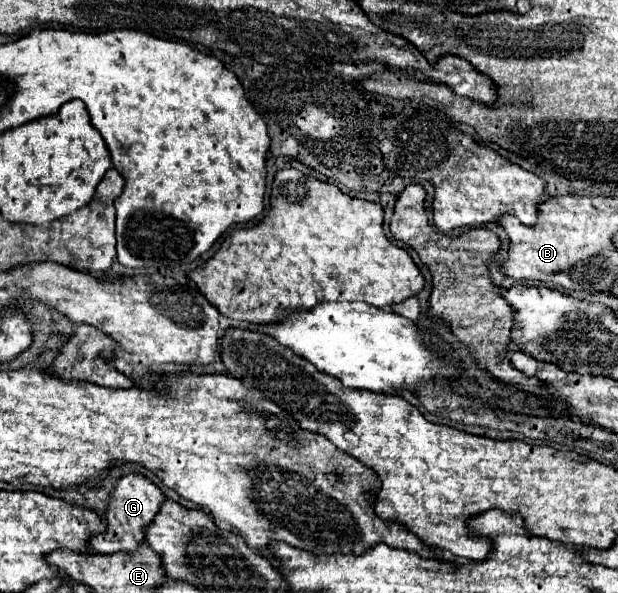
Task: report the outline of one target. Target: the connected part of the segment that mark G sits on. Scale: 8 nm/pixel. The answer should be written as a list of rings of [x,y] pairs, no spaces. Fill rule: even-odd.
[[[128,474],[128,476],[120,478],[118,486],[112,494],[108,512],[106,512],[108,530],[90,540],[92,552],[98,552],[98,554],[134,552],[146,540],[144,528],[154,520],[154,516],[158,514],[164,500],[166,500],[166,496],[162,494],[162,490],[156,484],[152,484],[148,478],[144,478],[142,474]]]

